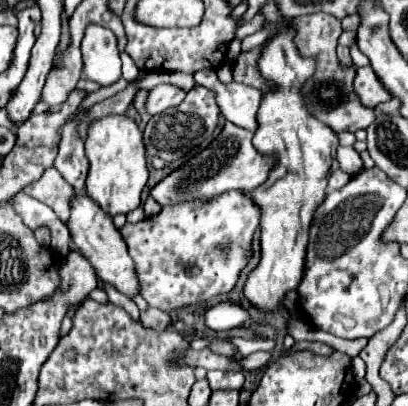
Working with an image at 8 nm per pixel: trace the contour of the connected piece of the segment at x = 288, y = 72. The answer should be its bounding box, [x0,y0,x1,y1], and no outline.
[245,20,339,310]

